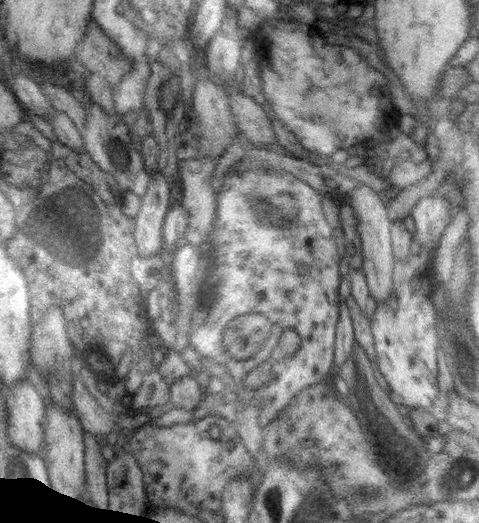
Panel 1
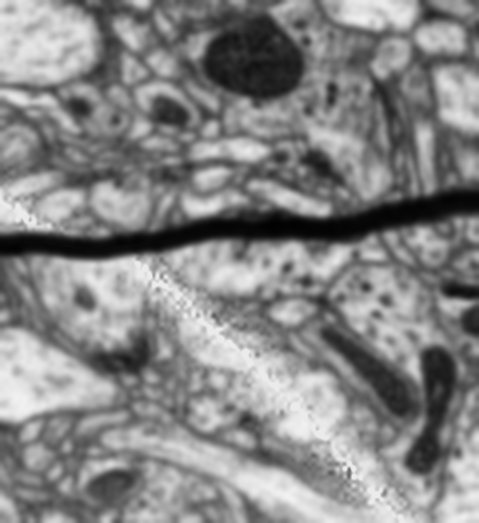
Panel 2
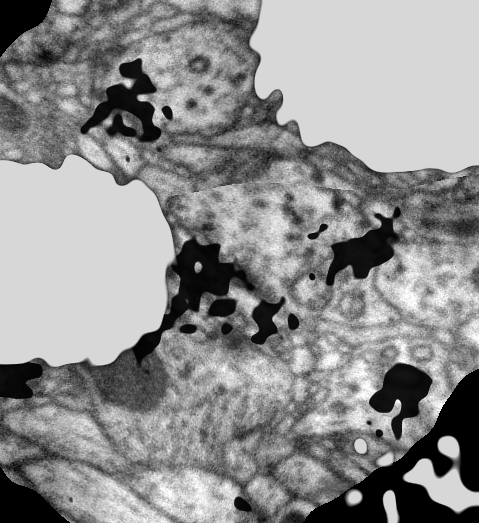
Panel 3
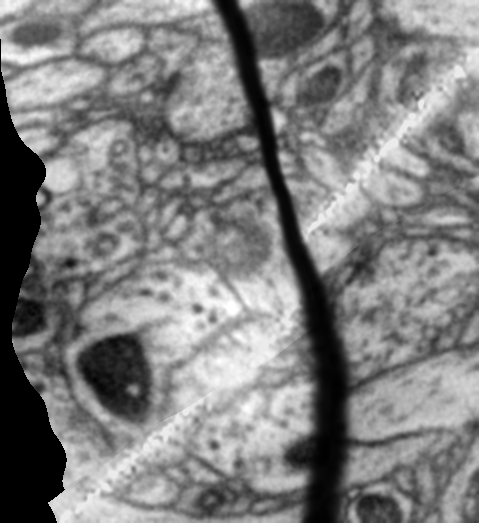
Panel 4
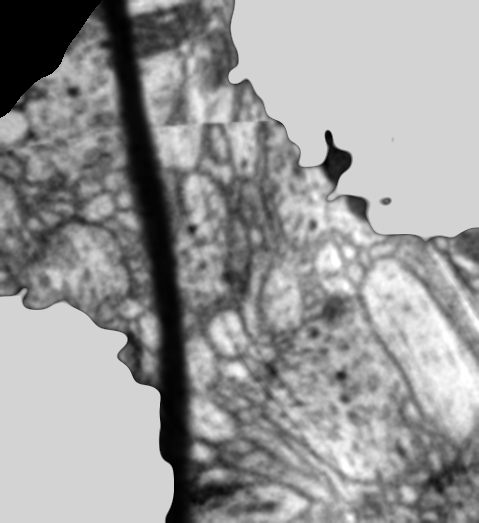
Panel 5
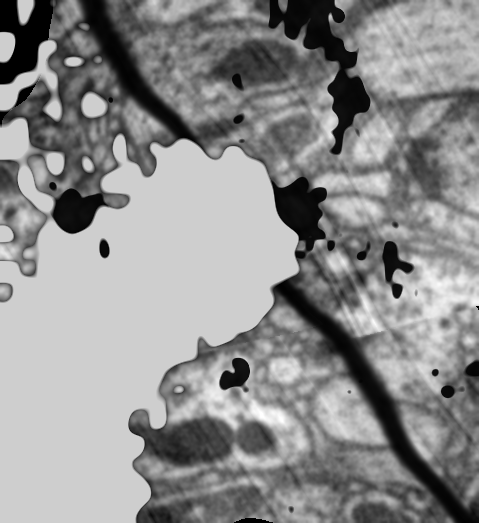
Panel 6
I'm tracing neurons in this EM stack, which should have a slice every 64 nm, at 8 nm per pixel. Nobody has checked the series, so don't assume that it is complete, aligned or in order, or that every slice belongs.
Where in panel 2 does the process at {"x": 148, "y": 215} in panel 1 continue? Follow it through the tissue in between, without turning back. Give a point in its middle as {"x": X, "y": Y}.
{"x": 241, "y": 150}

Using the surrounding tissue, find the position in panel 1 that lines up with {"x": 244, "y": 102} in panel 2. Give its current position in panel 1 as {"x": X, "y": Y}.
{"x": 107, "y": 227}

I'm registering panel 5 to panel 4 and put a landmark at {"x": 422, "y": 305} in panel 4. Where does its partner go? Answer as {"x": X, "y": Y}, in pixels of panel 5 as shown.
{"x": 358, "y": 406}

